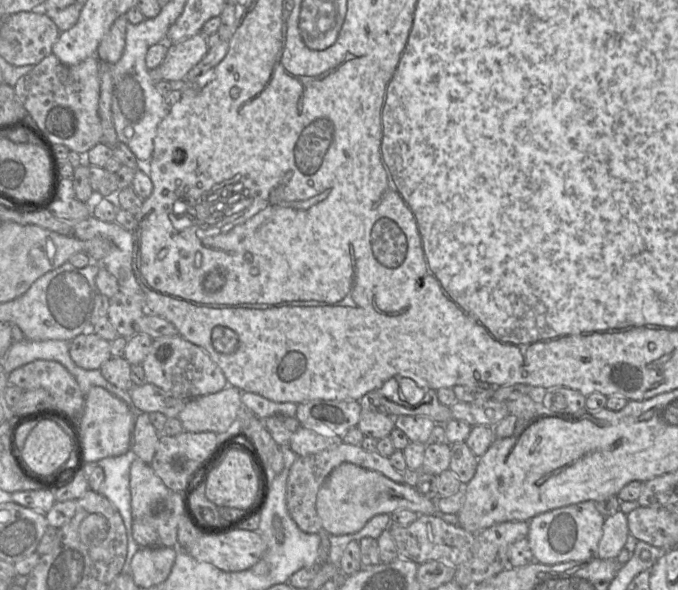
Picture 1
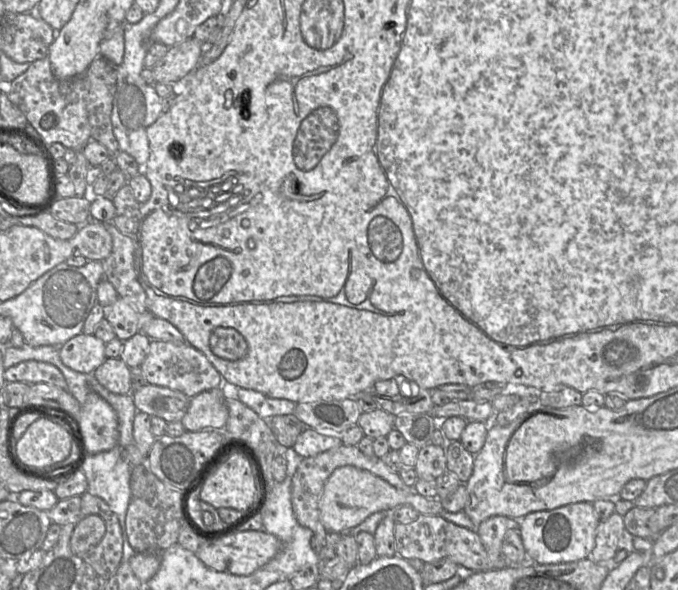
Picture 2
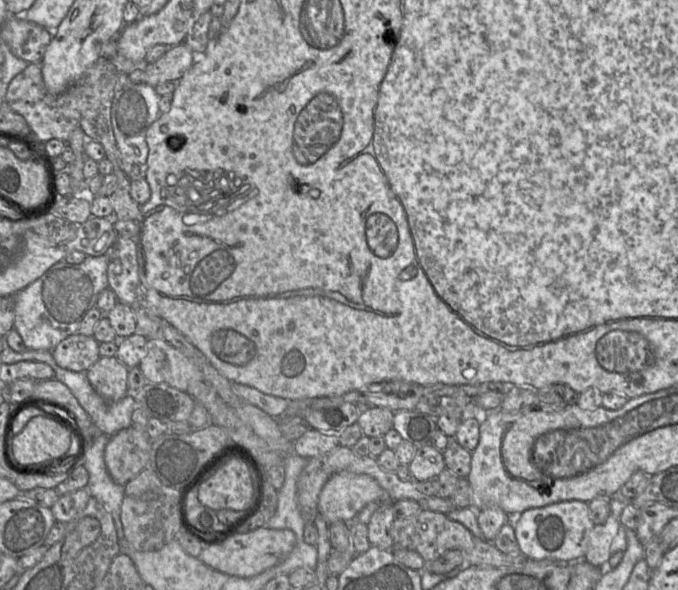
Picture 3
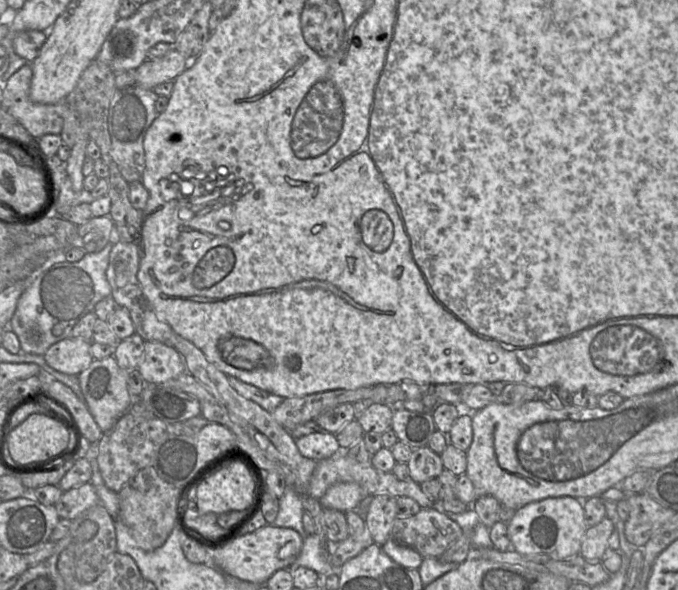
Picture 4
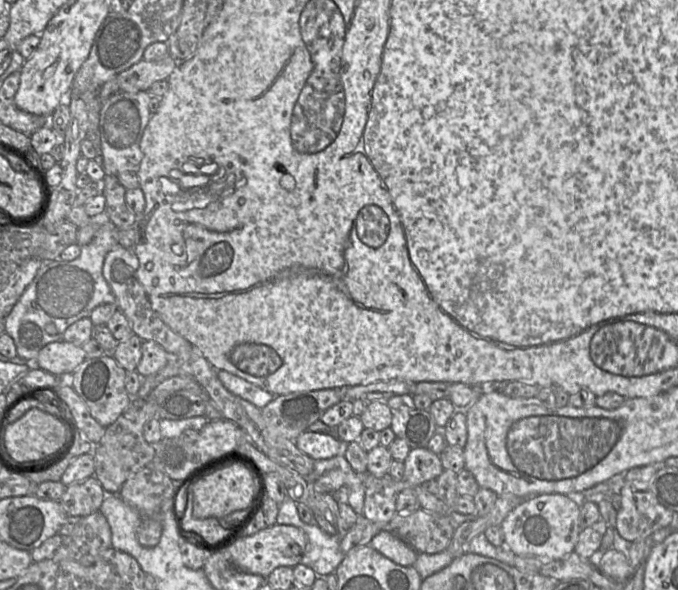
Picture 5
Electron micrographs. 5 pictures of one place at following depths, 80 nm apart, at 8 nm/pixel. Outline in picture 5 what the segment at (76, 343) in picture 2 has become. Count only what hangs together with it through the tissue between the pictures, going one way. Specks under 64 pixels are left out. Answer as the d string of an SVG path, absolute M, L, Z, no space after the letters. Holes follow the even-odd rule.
M59 340L43 347L36 358L36 365L58 377L69 377L86 359L81 346Z

